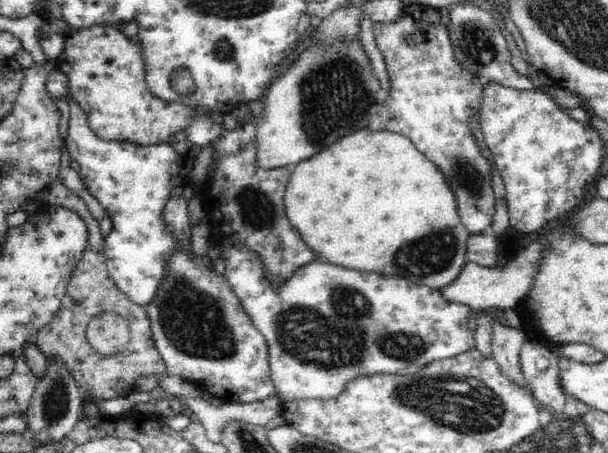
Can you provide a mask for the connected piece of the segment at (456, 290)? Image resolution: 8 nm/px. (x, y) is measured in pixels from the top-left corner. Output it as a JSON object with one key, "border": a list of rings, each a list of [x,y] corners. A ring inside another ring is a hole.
{"border":[[[540,234],[541,240],[530,243],[514,259],[502,268],[483,267],[472,261],[462,267],[459,275],[449,284],[440,289],[441,297],[451,303],[462,303],[474,310],[489,307],[507,309],[516,305],[527,295],[538,272],[539,262],[543,259],[546,243]]]}

